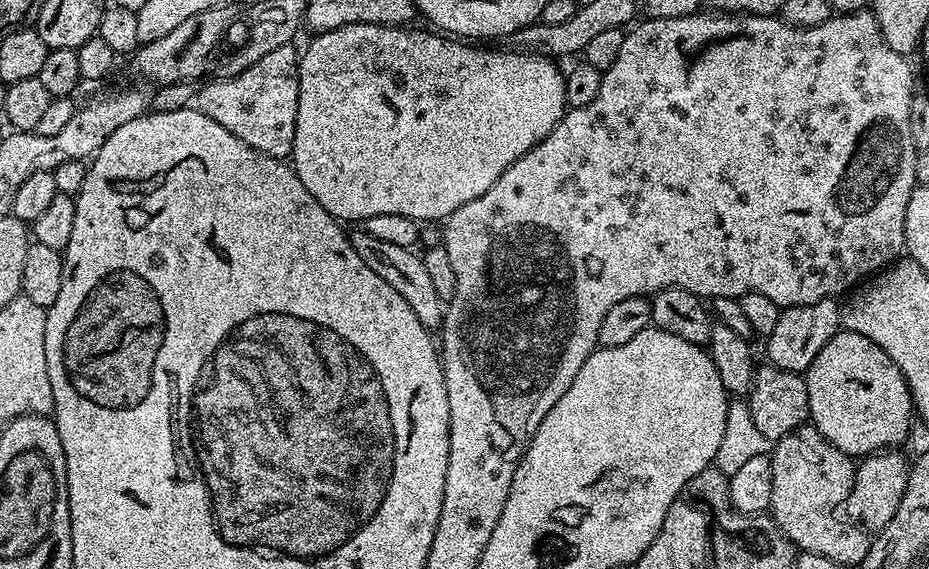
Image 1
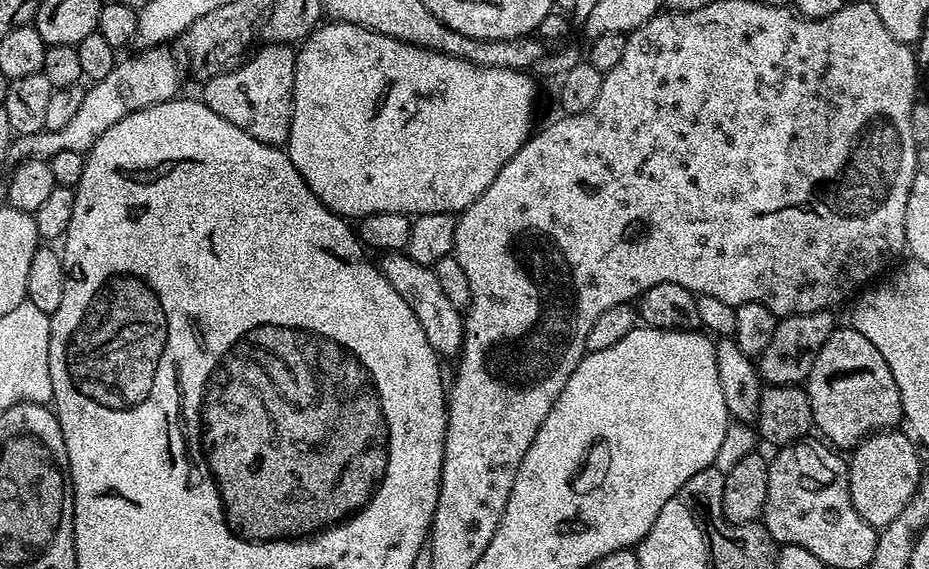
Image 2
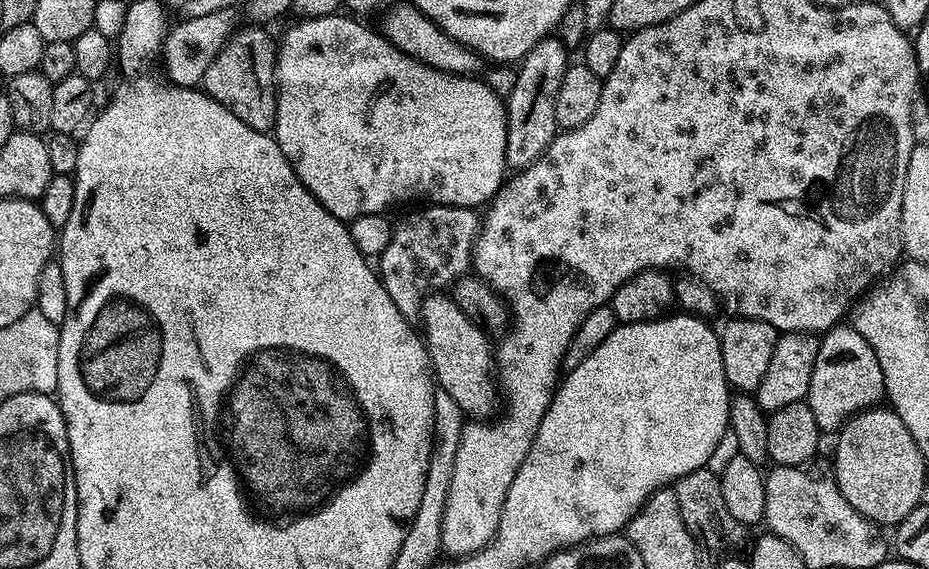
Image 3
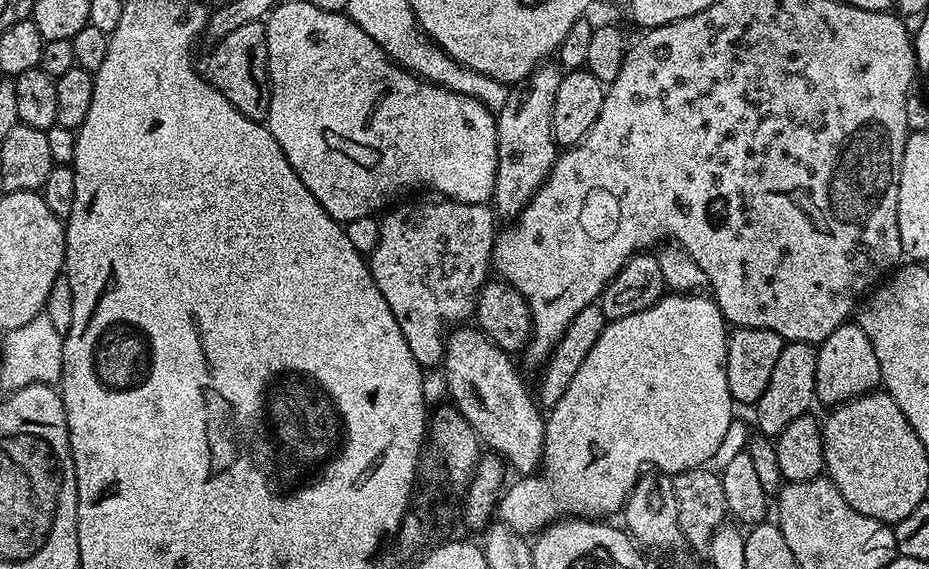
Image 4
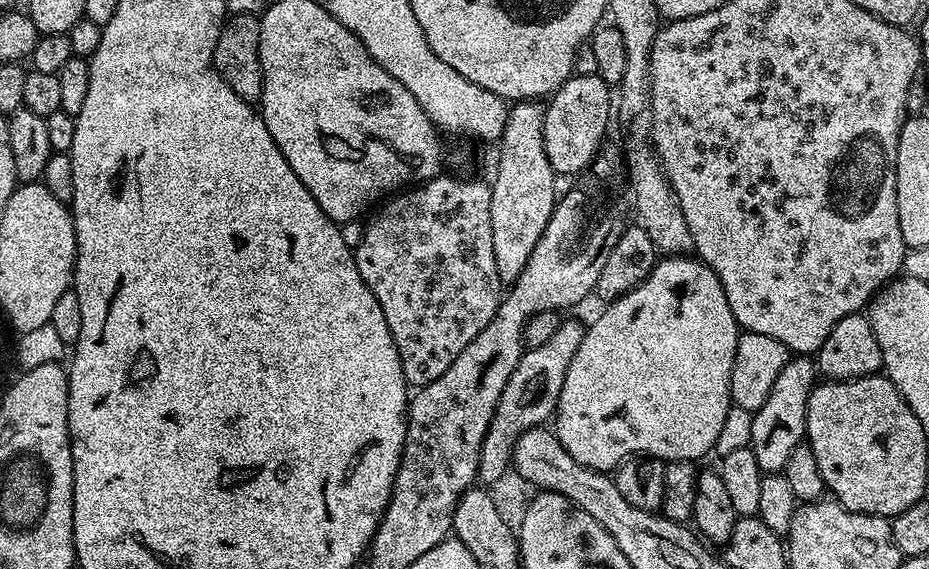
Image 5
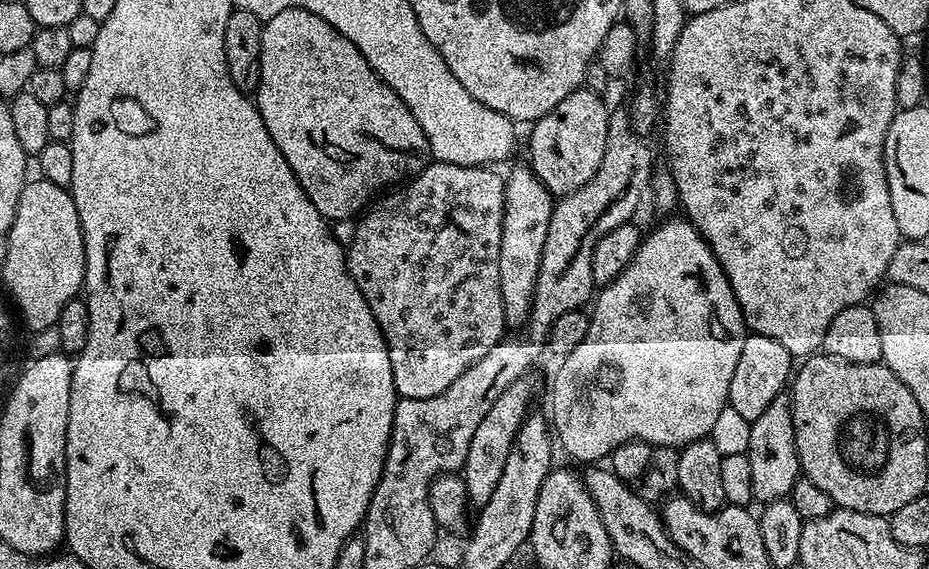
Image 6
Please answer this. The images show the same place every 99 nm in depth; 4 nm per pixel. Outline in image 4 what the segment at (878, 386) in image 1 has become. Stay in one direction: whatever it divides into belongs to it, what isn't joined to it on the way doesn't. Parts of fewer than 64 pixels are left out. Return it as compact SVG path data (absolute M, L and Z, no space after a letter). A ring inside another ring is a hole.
M845 322L834 330L816 348L816 400L819 403L835 406L855 396L863 396L880 384L880 367L878 357L874 354L874 346L870 346L870 338L860 325Z

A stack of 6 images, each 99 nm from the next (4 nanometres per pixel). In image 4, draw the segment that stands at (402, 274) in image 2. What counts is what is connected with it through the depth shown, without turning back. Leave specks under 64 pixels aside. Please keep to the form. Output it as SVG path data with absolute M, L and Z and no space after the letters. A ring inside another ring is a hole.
M468 327L449 331L444 342L442 369L452 399L449 401L470 422L481 441L506 461L511 471L513 468L516 474L535 473L544 459L545 417L533 393L532 396L528 393L523 378L516 373L513 357L496 347L483 332Z

